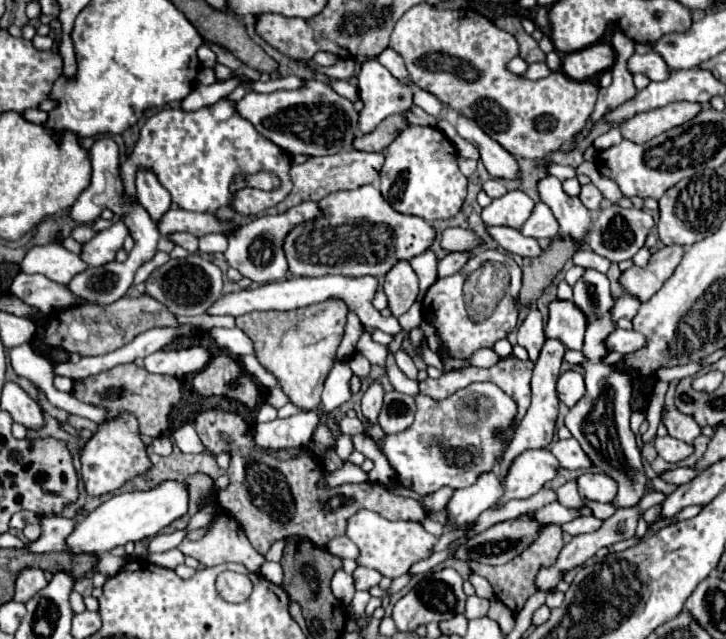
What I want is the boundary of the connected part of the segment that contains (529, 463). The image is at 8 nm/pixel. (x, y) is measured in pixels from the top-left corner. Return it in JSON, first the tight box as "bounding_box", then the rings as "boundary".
{"bounding_box":[501,450,559,500],"boundary":[[[527,450],[517,456],[505,478],[505,494],[501,500],[527,498],[555,478],[559,470],[557,458],[549,450]]]}

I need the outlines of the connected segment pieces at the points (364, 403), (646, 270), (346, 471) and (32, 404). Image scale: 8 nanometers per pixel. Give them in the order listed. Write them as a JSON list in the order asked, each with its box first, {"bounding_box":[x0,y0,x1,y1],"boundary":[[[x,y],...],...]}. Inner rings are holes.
[{"bounding_box":[361,382,383,426],"boundary":[[[373,382],[369,386],[369,390],[363,394],[363,400],[361,400],[361,412],[363,412],[363,416],[367,418],[367,422],[371,426],[377,424],[377,416],[381,412],[381,404],[383,404],[383,388],[381,388],[381,384]]]},{"bounding_box":[621,244,685,302],"boundary":[[[677,244],[661,246],[657,252],[653,252],[647,266],[633,266],[621,274],[623,288],[641,298],[641,302],[649,300],[673,274],[683,254],[685,254],[683,246]]]},{"bounding_box":[321,460,369,486],"boundary":[[[347,460],[343,464],[343,468],[335,470],[333,474],[329,474],[321,480],[323,486],[339,486],[339,484],[347,484],[347,482],[369,482],[369,476],[367,476],[367,472],[361,470],[361,466]]]},{"bounding_box":[1,382,45,432],"boundary":[[[7,382],[3,386],[1,410],[5,410],[13,418],[13,422],[23,424],[27,430],[37,432],[45,426],[45,416],[41,406],[13,382]]]}]

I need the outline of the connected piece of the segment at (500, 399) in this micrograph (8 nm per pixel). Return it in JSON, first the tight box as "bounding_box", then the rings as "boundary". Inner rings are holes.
{"bounding_box":[379,382,517,494],"boundary":[[[473,382],[445,400],[433,400],[425,394],[415,396],[417,414],[409,430],[387,436],[379,446],[397,472],[397,482],[419,494],[435,492],[443,486],[465,488],[477,482],[483,472],[491,472],[503,456],[507,442],[497,432],[509,434],[517,404],[489,382]]]}

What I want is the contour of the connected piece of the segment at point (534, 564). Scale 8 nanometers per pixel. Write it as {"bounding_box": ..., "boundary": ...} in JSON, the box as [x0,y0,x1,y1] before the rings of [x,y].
{"bounding_box":[471,526,563,614],"boundary":[[[547,526],[541,536],[537,538],[537,542],[533,542],[533,546],[529,546],[523,554],[519,554],[517,558],[513,558],[511,562],[507,562],[505,566],[485,566],[479,562],[471,562],[471,570],[483,578],[487,578],[493,586],[493,592],[497,596],[497,600],[501,600],[513,614],[519,614],[523,604],[527,602],[527,598],[531,594],[537,592],[537,584],[535,584],[535,576],[543,566],[553,566],[559,552],[563,546],[563,532],[559,526]]]}

